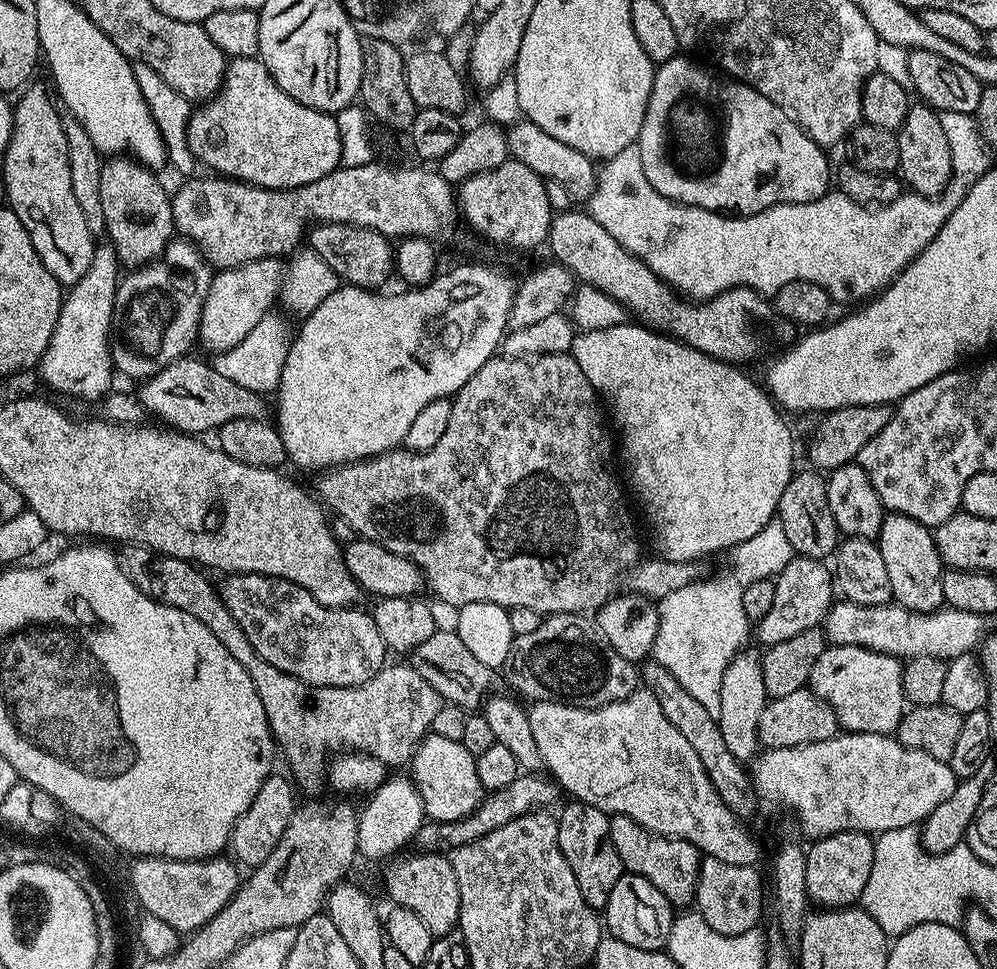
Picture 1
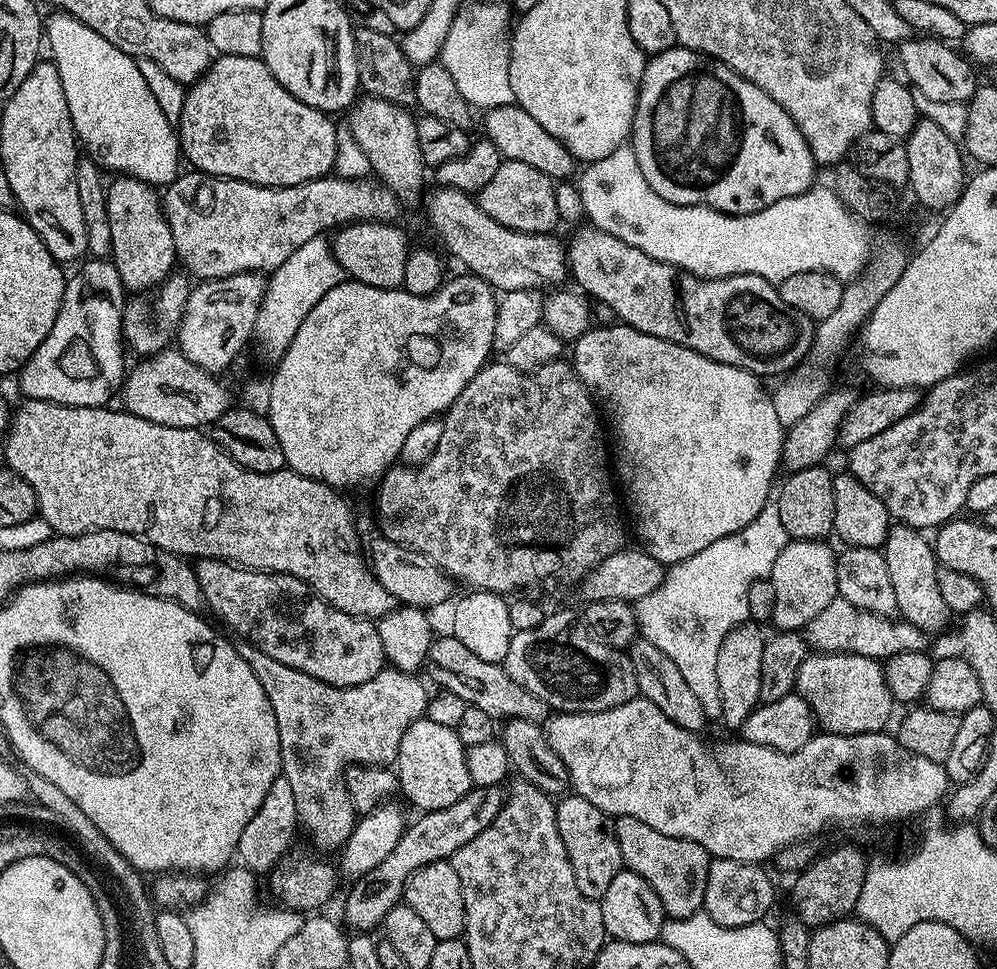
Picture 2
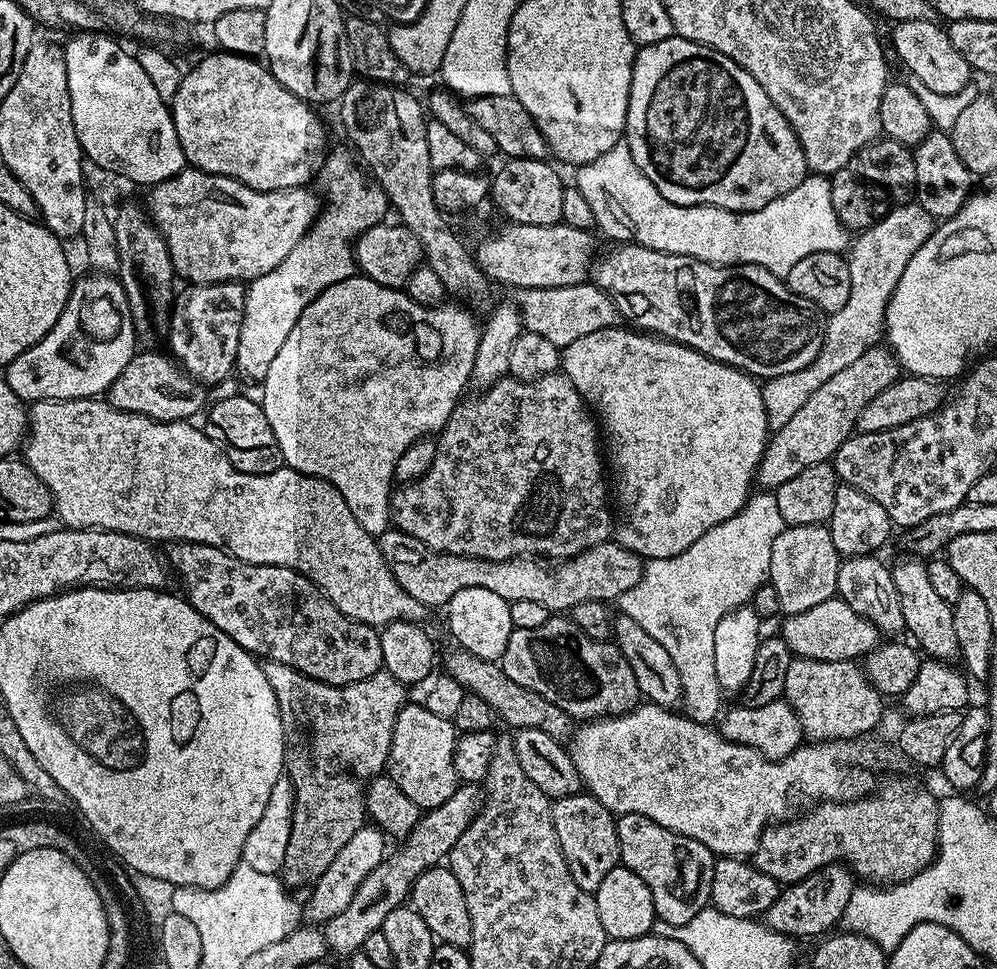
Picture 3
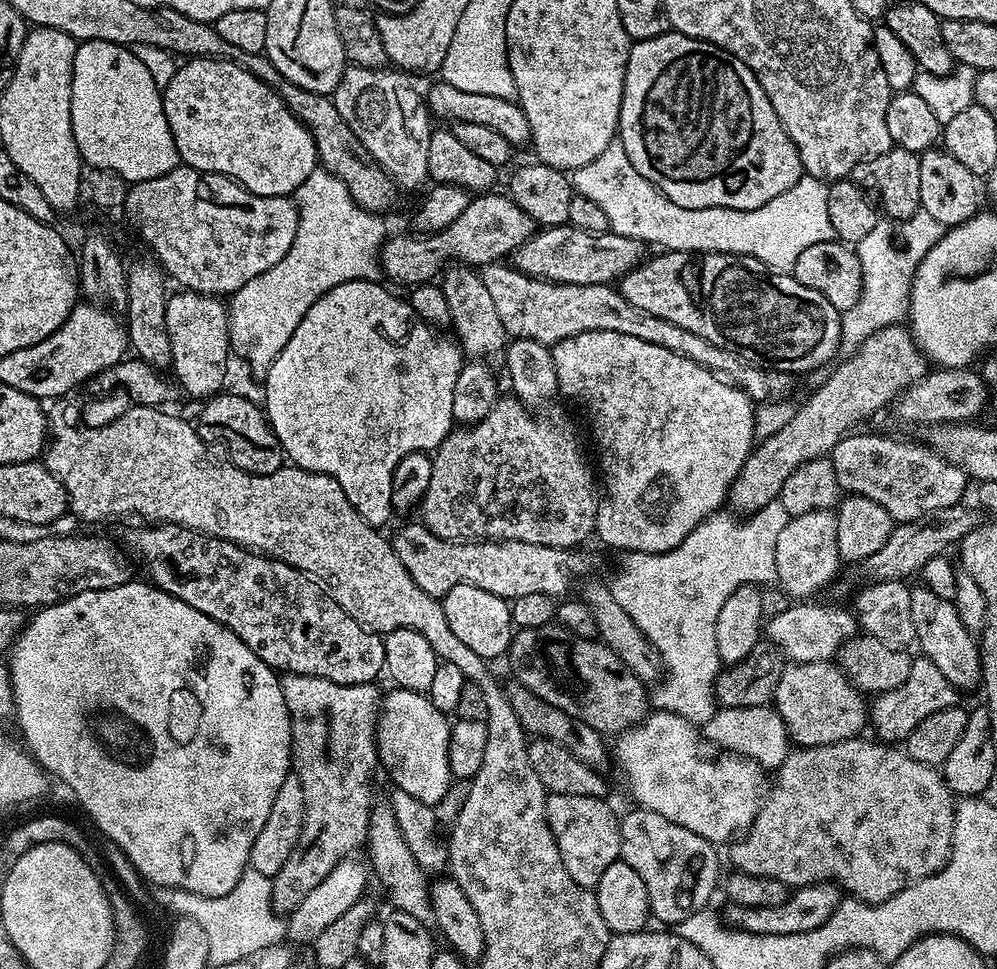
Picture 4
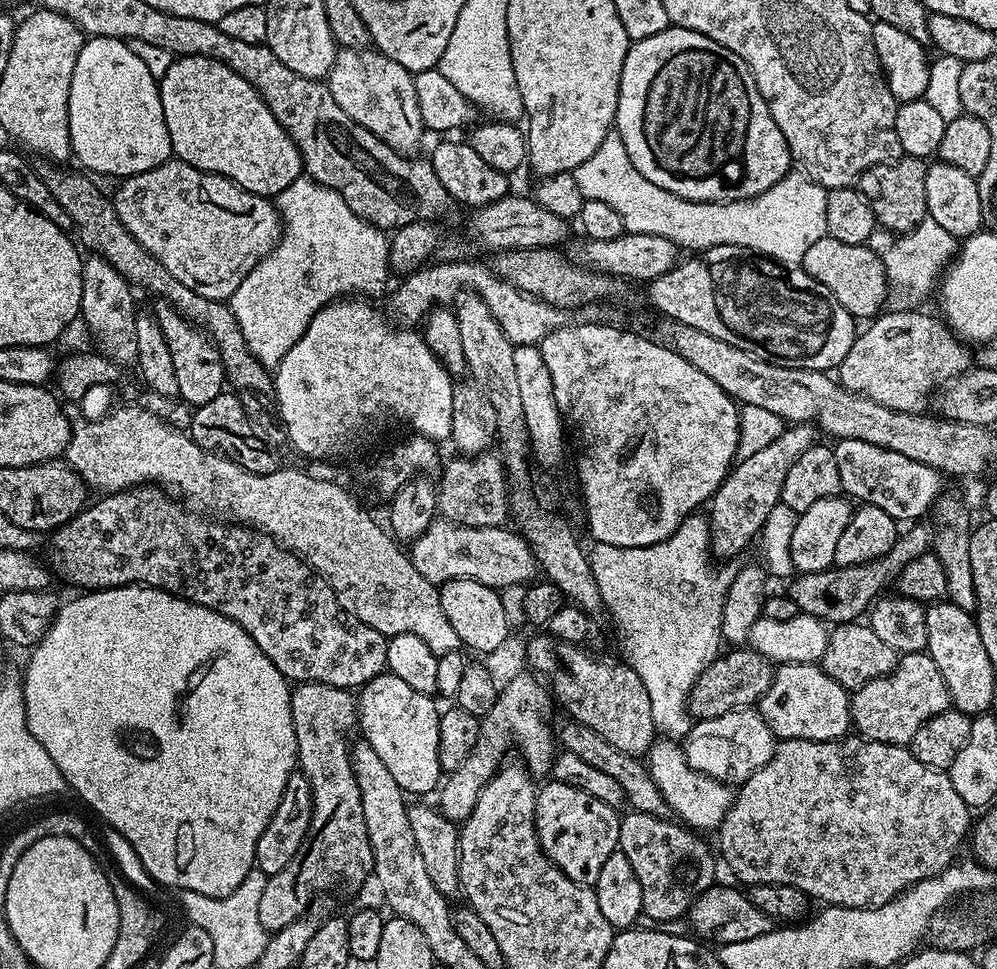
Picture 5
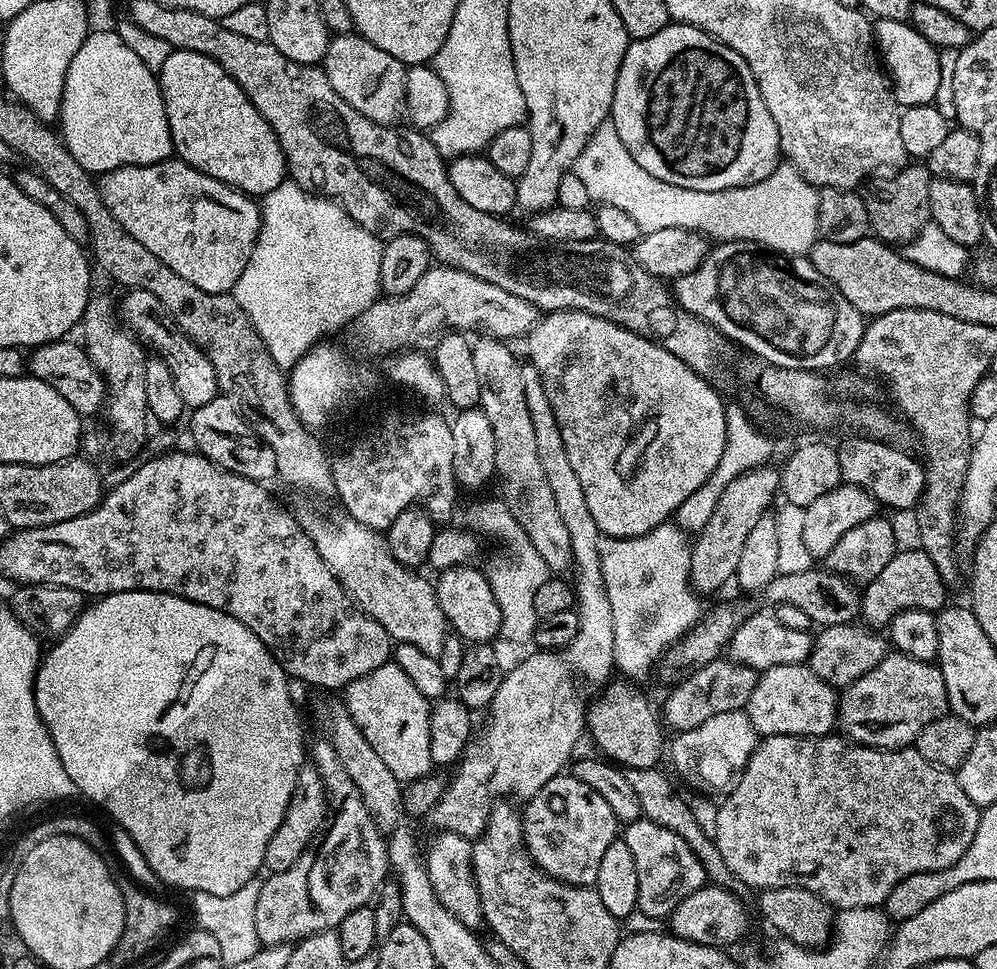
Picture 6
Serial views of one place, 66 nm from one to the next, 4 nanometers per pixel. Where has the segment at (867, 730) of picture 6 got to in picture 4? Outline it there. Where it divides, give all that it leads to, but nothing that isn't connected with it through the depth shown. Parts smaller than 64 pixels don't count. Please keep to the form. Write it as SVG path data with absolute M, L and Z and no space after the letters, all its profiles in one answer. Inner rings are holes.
M917 655L910 666L910 675L906 677L906 682L902 682L902 686L894 690L879 693L871 701L870 728L877 732L875 735L881 741L903 742L908 739L910 730L914 730L914 726L922 722L922 718L938 710L957 707L956 696L958 689L943 676L942 670L938 670L938 666L934 666L934 662L927 660L924 655Z

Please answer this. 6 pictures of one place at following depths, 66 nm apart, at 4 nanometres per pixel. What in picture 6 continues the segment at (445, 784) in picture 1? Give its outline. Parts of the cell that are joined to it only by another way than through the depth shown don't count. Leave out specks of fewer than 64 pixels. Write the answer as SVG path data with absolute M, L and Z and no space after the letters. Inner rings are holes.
M395 662L378 666L370 674L350 682L342 690L344 705L348 707L350 718L362 730L362 738L370 742L382 763L401 782L423 780L433 771L430 758L430 702Z

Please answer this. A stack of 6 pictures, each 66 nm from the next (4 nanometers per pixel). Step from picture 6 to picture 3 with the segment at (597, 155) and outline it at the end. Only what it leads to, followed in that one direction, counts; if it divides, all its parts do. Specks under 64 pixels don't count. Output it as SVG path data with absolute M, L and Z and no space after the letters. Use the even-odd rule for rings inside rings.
M624 142L610 146L610 150L606 150L606 154L600 156L595 164L579 165L578 172L578 187L582 198L590 202L590 210L594 210L596 228L604 231L612 242L641 244L659 252L689 256L711 264L757 264L781 278L787 277L794 262L802 262L802 258L806 258L808 254L843 253L850 244L848 229L842 226L842 222L838 222L838 214L834 214L834 206L830 202L830 179L827 176L805 176L802 183L794 186L788 194L782 194L782 198L774 198L772 202L762 206L762 210L731 212L725 208L711 208L708 204L678 206L662 198L654 182L650 182L650 178L646 178L646 174L638 170L634 158L628 155L628 146Z

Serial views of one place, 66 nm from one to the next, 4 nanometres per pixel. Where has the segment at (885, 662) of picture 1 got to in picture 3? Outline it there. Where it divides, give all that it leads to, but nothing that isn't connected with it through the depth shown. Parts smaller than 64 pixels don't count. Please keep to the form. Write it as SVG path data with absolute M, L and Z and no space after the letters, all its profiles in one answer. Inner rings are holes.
M792 659L783 699L798 714L804 735L812 742L867 737L867 732L879 726L886 704L885 697L868 680L867 671L854 660Z

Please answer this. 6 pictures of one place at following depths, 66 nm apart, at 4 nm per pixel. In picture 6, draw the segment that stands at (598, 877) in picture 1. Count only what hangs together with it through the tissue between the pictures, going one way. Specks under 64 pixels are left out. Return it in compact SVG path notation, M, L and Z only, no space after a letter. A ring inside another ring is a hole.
M570 774L550 778L525 804L528 805L522 808L524 844L533 864L563 884L595 885L598 866L610 842L618 838L618 821L610 805L586 782L578 782Z

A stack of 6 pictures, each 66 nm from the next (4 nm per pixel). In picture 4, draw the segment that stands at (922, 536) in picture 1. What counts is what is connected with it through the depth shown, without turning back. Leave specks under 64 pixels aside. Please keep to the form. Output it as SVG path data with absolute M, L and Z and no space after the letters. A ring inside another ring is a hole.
M923 586L912 588L910 594L910 615L914 617L915 643L920 644L919 651L938 670L942 670L945 678L958 690L972 688L981 683L980 679L980 646L977 637L966 626L962 626L962 618L958 618L958 610L951 600L938 598L934 590Z

